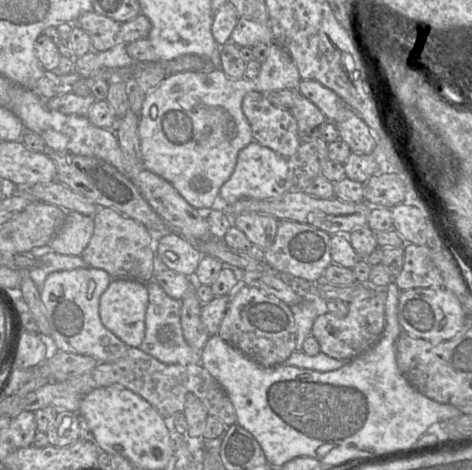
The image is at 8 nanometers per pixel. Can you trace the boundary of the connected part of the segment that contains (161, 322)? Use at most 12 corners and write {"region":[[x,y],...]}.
{"region":[[154,280],[139,348],[165,364],[199,364],[181,301]]}

